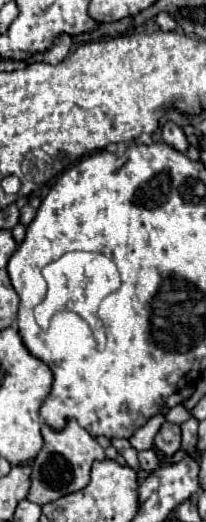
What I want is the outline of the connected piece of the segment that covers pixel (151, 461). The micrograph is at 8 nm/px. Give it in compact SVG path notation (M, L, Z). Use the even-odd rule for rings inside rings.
M145 449L145 451L139 451L139 463L141 463L141 471L137 473L139 479L145 479L149 477L155 469L157 469L157 453L153 449Z

